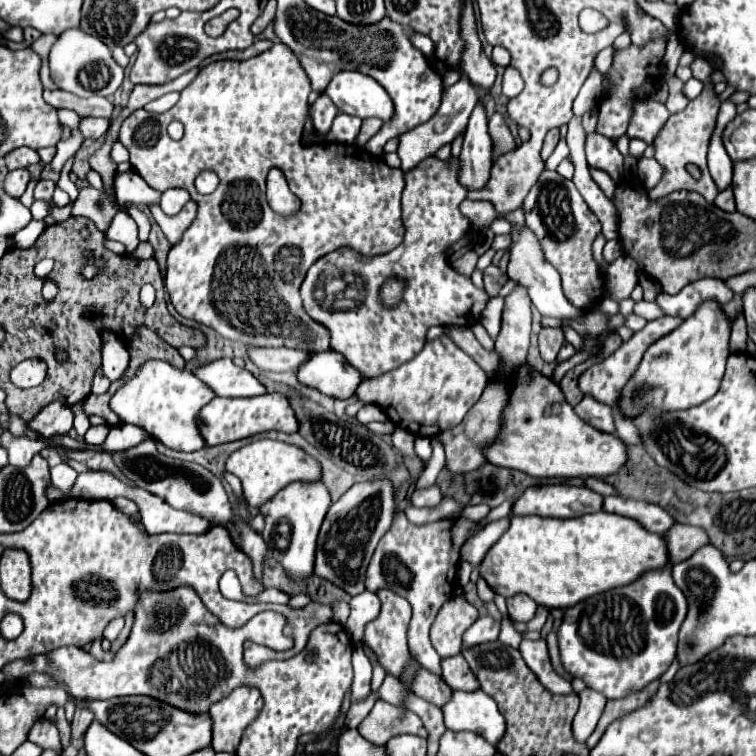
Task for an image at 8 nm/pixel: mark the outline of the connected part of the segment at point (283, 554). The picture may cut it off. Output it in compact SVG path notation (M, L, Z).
M295 481L283 487L267 505L263 505L261 513L265 517L263 539L269 549L269 557L287 569L289 577L293 579L307 579L313 573L313 559L315 559L315 541L319 527L327 509L331 507L331 497L323 481Z

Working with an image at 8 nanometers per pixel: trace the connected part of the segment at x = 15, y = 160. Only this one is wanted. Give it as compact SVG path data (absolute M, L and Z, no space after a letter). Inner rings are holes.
M15 149L5 157L5 163L9 167L9 171L19 169L19 167L29 167L39 163L39 155L33 149Z

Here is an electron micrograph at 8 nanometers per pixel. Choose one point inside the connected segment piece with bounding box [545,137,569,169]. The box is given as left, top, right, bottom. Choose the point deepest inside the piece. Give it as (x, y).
(562, 151)

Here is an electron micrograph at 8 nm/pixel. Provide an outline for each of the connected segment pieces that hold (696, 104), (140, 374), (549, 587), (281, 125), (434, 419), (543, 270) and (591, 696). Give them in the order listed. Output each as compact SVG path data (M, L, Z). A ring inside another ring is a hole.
M695 59L691 63L691 71L693 71L693 77L703 83L703 93L697 99L689 101L689 105L681 113L671 115L667 119L667 123L663 125L663 129L657 133L655 141L653 141L655 159L663 167L663 177L661 177L659 185L655 185L649 191L651 201L659 201L659 199L663 199L669 193L679 191L679 189L695 191L695 193L703 195L709 203L713 203L713 199L717 197L717 187L711 181L711 175L709 175L709 169L707 169L707 147L709 147L711 133L715 129L715 121L717 121L721 101L719 101L717 93L713 91L713 81L711 81L713 67L705 59ZM687 165L697 165L699 171L701 171L701 179L693 179L691 173L687 171Z
M151 359L145 361L121 389L117 389L117 393L111 397L111 409L123 423L145 429L155 441L163 443L165 447L191 453L205 447L195 421L199 411L213 397L215 393L187 369L175 369L165 361Z
M603 511L573 519L511 515L509 529L483 557L479 575L503 597L525 593L541 607L567 609L597 593L629 585L643 571L659 569L667 561L665 539L621 515Z
M275 43L271 49L267 49L265 53L251 57L247 61L215 61L209 63L207 67L203 67L199 71L199 75L181 91L181 99L177 101L177 105L173 109L169 109L163 115L157 113L147 113L145 109L135 111L131 117L127 117L121 125L121 135L119 141L127 147L129 155L131 155L131 165L133 169L147 181L149 187L157 189L157 191L167 191L167 187L181 187L185 191L189 191L191 199L197 203L197 217L193 219L193 223L189 225L189 229L183 233L183 237L171 247L169 255L167 255L167 271L165 271L165 287L169 293L169 301L173 303L175 311L195 323L207 325L213 331L217 331L219 335L233 339L233 341L241 341L247 347L291 347L291 349L301 349L301 351L309 351L309 353L317 353L317 351L327 351L329 347L329 331L313 321L303 305L301 305L301 295L299 295L299 287L307 275L307 269L323 255L337 251L341 247L349 247L365 257L373 257L373 255L383 255L391 249L395 249L395 245L399 245L403 241L403 223L401 223L401 191L405 187L405 179L403 179L403 171L401 169L391 169L381 157L373 157L371 153L367 153L363 147L359 145L341 145L341 143L319 142L306 145L302 139L303 125L307 121L307 111L309 111L309 103L307 97L311 93L311 83L309 77L305 75L303 67L299 65L299 61L295 61L297 57L291 53L291 49L287 49L281 43ZM177 119L185 125L185 135L181 141L173 141L167 135L167 125ZM269 169L281 169L283 175L287 177L289 189L295 197L299 197L301 207L295 215L283 217L277 215L267 199L265 199L265 181L267 181L267 173ZM201 171L215 171L217 177L221 179L217 191L213 191L211 195L199 195L195 189L195 177Z
M443 333L439 339L427 341L419 355L395 371L359 383L355 397L363 403L381 407L383 413L401 429L421 437L435 437L465 419L467 411L479 401L485 385L487 377L483 369Z
M511 227L511 249L509 249L509 265L507 265L507 275L511 281L527 287L527 293L533 301L533 305L541 311L541 315L545 317L555 317L555 319L573 319L583 315L583 311L575 309L563 295L561 291L561 279L557 269L545 261L541 245L535 237L535 233L531 233L531 229L527 227Z
M587 687L579 693L579 697L581 697L581 707L573 719L573 733L577 741L585 743L585 739L593 733L607 699L603 699L601 693L595 693L593 689Z

